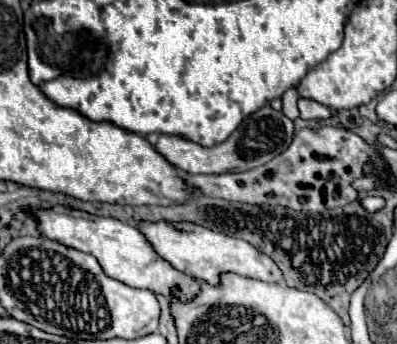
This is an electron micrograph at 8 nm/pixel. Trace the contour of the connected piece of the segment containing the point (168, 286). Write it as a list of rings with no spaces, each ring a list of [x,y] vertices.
[[[65,206],[41,210],[37,212],[37,220],[39,220],[39,232],[43,236],[57,240],[69,248],[93,254],[109,278],[115,278],[127,286],[151,290],[153,294],[163,294],[165,298],[177,298],[179,302],[189,302],[189,298],[197,290],[197,282],[185,272],[171,266],[165,258],[161,258],[151,246],[151,242],[145,238],[145,234],[135,226],[129,226],[115,218],[103,218],[81,210],[71,210]]]

